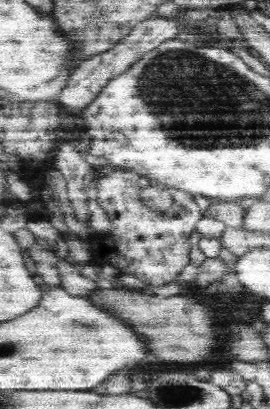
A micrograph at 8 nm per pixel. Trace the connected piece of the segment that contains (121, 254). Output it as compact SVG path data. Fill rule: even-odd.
M114 168L113 172L95 180L97 206L105 212L109 228L97 232L87 240L88 264L111 266L120 273L133 275L147 285L164 285L187 273L189 266L189 240L202 219L202 212L195 195L181 188L162 185L159 181L140 176L126 169ZM148 189L163 190L170 196L171 204L164 209L147 205L143 192Z

